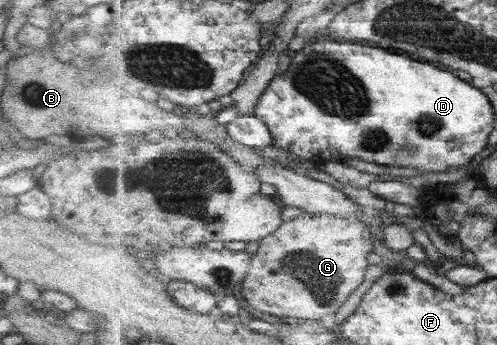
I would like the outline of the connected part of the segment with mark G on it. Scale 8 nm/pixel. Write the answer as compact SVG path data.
M304 213L283 224L267 239L264 239L254 253L246 277L242 280L241 293L247 303L258 311L277 317L296 317L306 321L322 321L326 315L336 313L346 299L364 281L366 269L370 267L368 254L374 249L374 234L363 222L335 216Z

